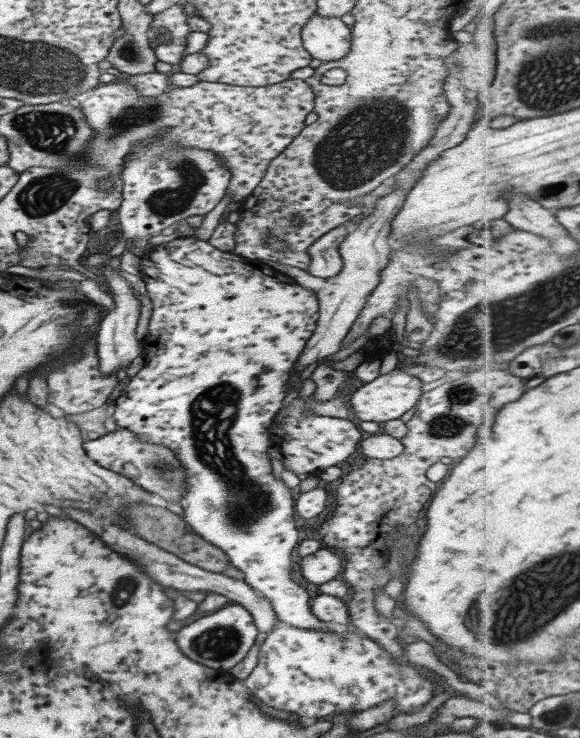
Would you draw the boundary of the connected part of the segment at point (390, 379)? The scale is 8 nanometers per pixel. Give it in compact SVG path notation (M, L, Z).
M397 366L385 375L378 375L370 382L363 383L360 387L349 393L351 410L360 421L385 423L399 417L413 406L417 406L420 397L422 382L415 376L405 373L405 368Z

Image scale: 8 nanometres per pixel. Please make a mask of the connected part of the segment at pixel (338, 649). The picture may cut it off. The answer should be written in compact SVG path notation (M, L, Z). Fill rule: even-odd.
M285 627L273 628L267 632L266 638L259 647L256 666L243 679L243 684L252 696L263 704L280 711L294 713L310 721L333 712L359 712L373 708L379 703L393 699L395 714L417 712L433 694L433 686L427 678L419 675L413 668L399 664L403 658L392 658L381 649L375 641L361 638L348 631L342 633L325 632L323 630L305 630L304 628Z

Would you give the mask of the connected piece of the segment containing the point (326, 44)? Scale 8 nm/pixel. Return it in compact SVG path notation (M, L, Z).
M314 14L300 32L303 48L321 63L340 60L349 52L350 27L334 16Z

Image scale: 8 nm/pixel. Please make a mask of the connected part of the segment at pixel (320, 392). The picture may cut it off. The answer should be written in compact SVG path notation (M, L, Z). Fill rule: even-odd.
M327 363L317 365L309 377L315 383L311 398L317 402L326 402L333 398L350 377L353 377L353 373L333 369Z

